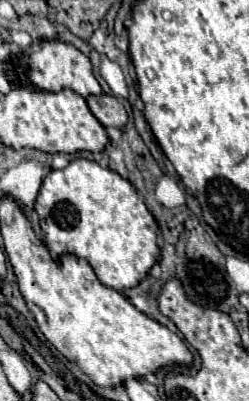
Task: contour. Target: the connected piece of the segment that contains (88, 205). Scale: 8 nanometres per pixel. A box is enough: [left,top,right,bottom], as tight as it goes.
[36,159,160,291]

